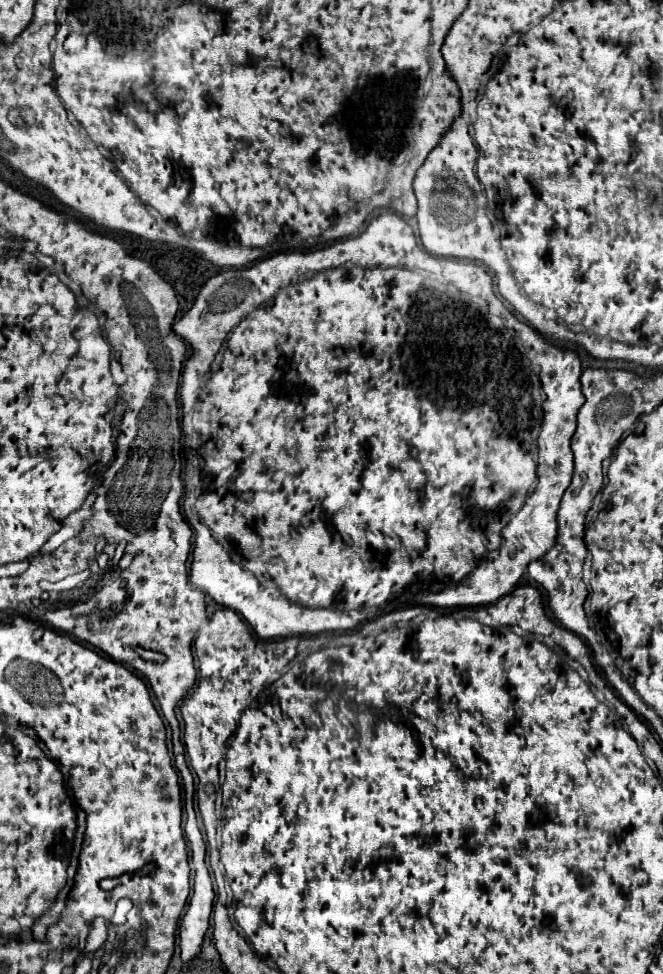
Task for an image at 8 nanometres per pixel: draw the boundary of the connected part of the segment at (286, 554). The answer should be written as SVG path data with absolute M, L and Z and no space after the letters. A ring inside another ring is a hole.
M388 210L376 216L366 226L366 230L356 238L336 240L324 248L310 252L278 252L250 268L222 270L202 286L194 306L174 324L174 332L180 338L184 338L192 348L192 354L184 364L179 388L182 407L181 428L184 437L184 454L186 454L184 486L190 488L194 496L198 496L194 504L196 510L186 509L184 499L182 505L186 520L194 532L190 582L196 588L204 590L206 594L210 594L218 604L240 612L246 618L246 622L252 626L256 636L262 640L278 638L278 636L314 636L322 632L356 630L366 620L366 612L362 612L362 608L384 608L390 602L394 602L392 606L396 608L396 600L400 604L398 610L412 606L428 606L428 604L440 608L484 606L496 602L500 596L506 596L524 574L528 562L542 558L556 542L558 504L572 480L570 438L576 430L576 414L584 404L584 396L580 392L580 374L582 374L580 358L572 350L548 344L548 340L542 338L538 331L517 320L494 294L492 275L485 266L472 260L430 256L422 244L420 228L413 227L408 226L402 220L402 216ZM308 272L312 274L316 272L316 276L308 276L308 280L298 280L302 274ZM444 336L446 338L452 336L454 342L466 342L466 350L470 350L470 362L438 360L436 356L438 350L448 350L446 346L454 346L454 342L448 344L448 340L442 340ZM394 340L400 346L398 352L404 354L404 360L394 360ZM536 474L538 474L538 484L530 494L530 488L536 482ZM271 588L278 588L282 596L278 592L276 594L271 592ZM424 596L430 596L428 604Z

